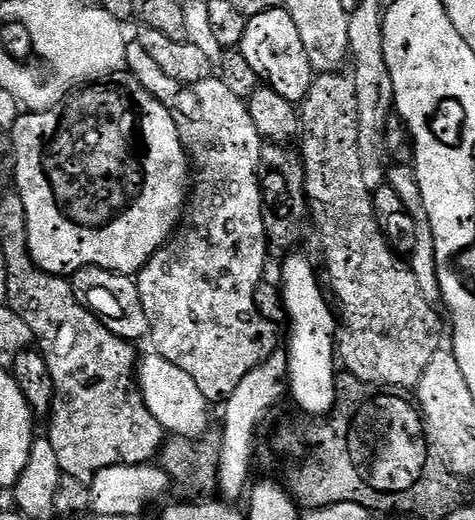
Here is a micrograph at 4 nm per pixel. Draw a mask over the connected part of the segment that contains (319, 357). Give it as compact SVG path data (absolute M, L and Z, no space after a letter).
M290 254L285 257L286 260L282 264L282 280L280 279L280 287L282 290L282 297L284 298L284 302L286 303L286 314L288 317L288 329L290 328L290 348L288 347L288 355L290 358L290 378L288 381L288 392L292 397L294 395L294 400L299 404L300 407L303 408L304 411L307 412L310 416L322 416L327 412L327 414L333 413L335 411L336 405L338 403L338 378L339 373L337 371L334 372L334 362L336 366L336 340L334 344L334 324L336 328L336 312L333 307L330 308L326 305L326 296L327 293L324 291L322 293L322 288L318 285L318 276L314 273L314 268L310 265L310 260L306 256L294 256L298 254Z

